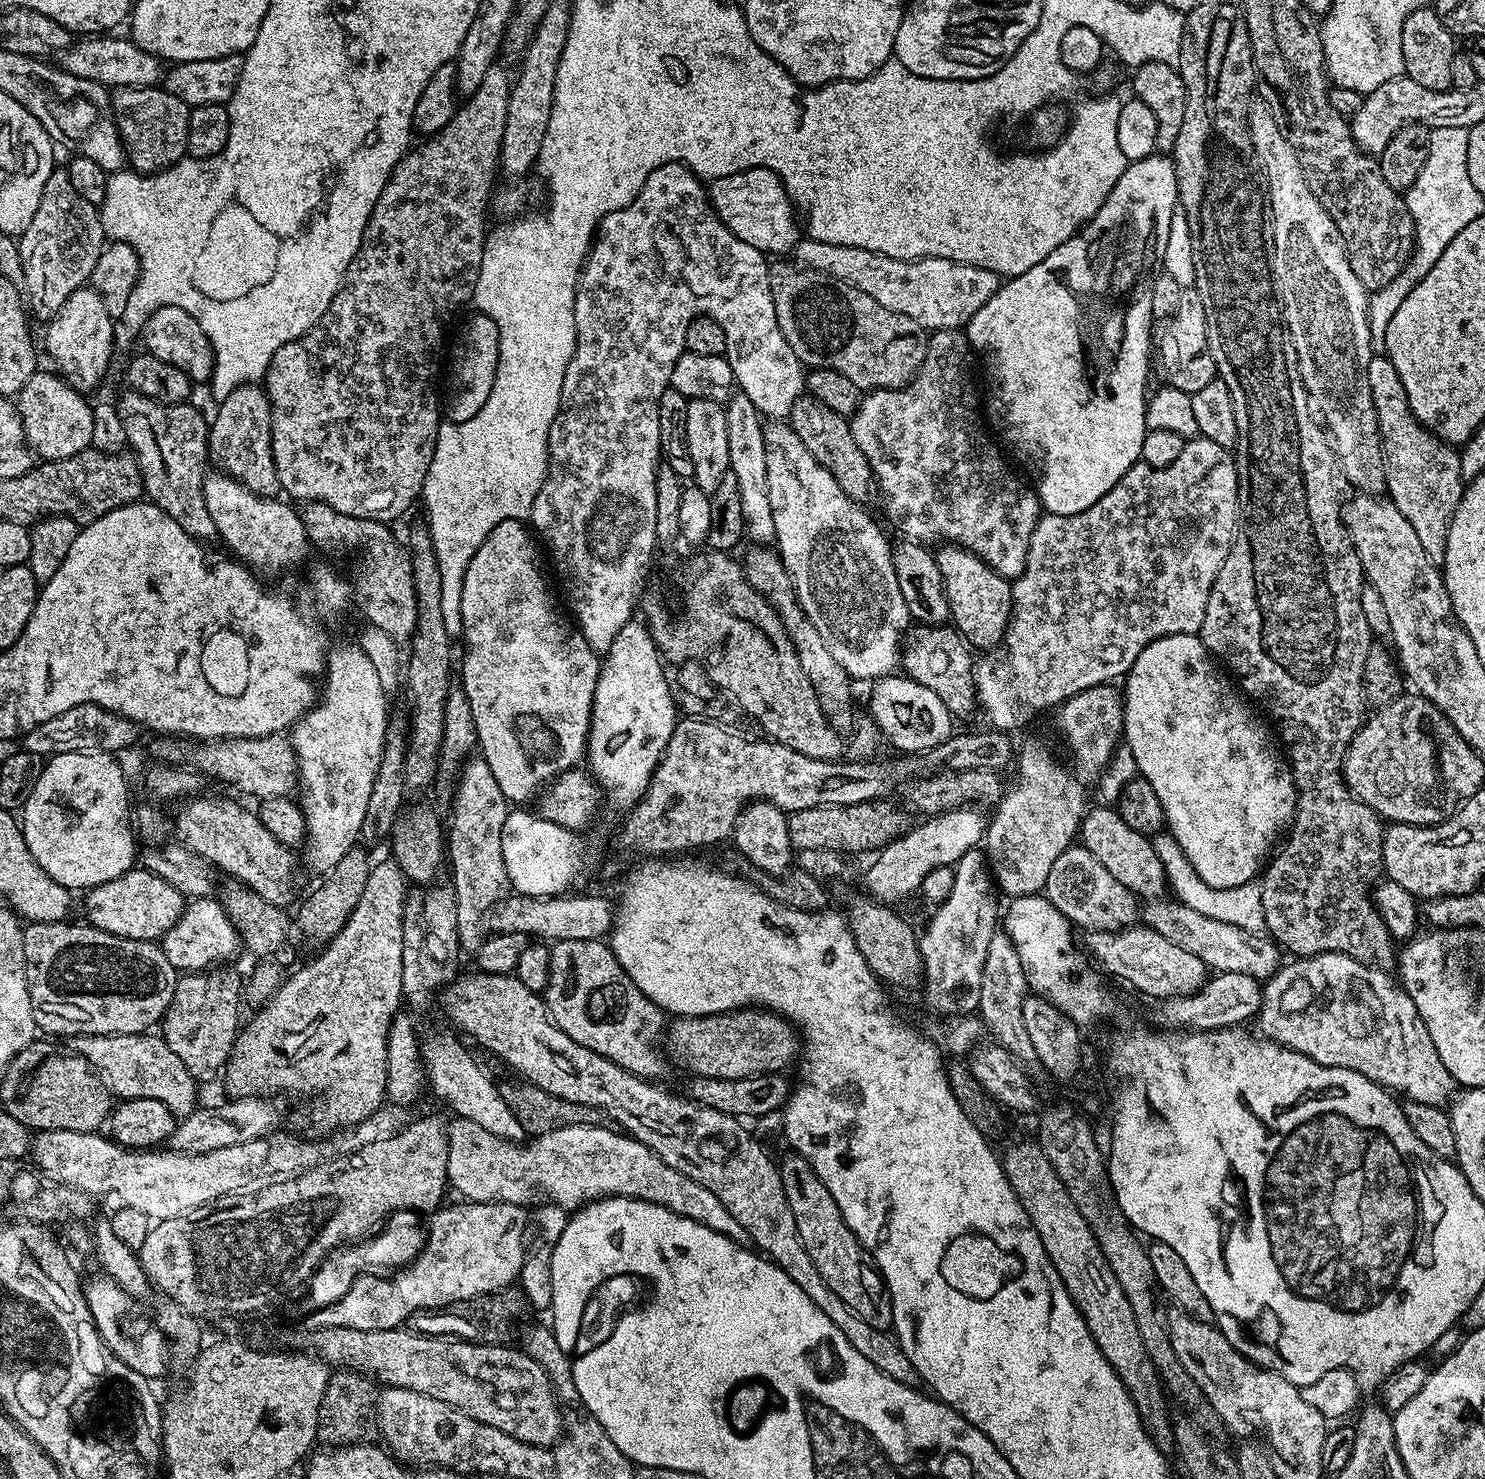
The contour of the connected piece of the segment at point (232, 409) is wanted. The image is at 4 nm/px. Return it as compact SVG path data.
M237 383L236 388L230 390L230 394L226 394L224 400L219 401L216 416L210 421L208 429L208 448L211 455L213 452L218 459L224 460L223 467L229 475L243 481L248 488L259 493L260 496L275 497L281 491L272 457L272 403L268 400L267 391L259 383Z

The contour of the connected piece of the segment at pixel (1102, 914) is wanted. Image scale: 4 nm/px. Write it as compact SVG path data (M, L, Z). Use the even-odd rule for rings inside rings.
M1079 842L1071 843L1064 853L1057 856L1042 892L1068 919L1069 925L1075 927L1077 924L1087 930L1120 930L1135 925L1138 920L1138 902L1134 894Z

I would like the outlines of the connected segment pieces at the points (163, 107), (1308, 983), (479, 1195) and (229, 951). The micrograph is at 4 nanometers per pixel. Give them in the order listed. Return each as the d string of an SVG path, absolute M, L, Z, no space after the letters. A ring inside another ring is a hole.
M164 86L117 87L111 93L111 98L116 124L120 127L131 167L135 171L151 174L185 159L188 150L186 130L190 106L182 102L182 98L178 98Z
M1323 952L1297 959L1295 963L1289 984L1287 974L1280 970L1269 976L1263 985L1254 1023L1265 1041L1302 1054L1322 1066L1349 1068L1388 1090L1398 1088L1409 1092L1407 1095L1419 1103L1440 1106L1449 1099L1454 1088L1452 1075L1442 1064L1430 1031L1403 987L1395 984L1386 973L1379 972L1376 969L1379 967L1341 952Z
M453 1119L453 1124L450 1123L446 1128L446 1135L448 1138L448 1184L451 1187L456 1187L458 1191L461 1192L465 1197L463 1198L468 1202L475 1202L478 1204L495 1204L497 1202L512 1202L517 1199L516 1197L516 1187L520 1184L520 1156L515 1152L517 1150L511 1143L507 1143L503 1140L500 1140L498 1137L495 1137L494 1134L490 1134L489 1131L484 1130L482 1126L478 1126L477 1123L463 1120L463 1119Z
M196 898L185 907L176 925L162 938L162 947L170 966L180 974L200 974L211 964L228 960L242 948L240 933L232 924L223 903L216 898Z

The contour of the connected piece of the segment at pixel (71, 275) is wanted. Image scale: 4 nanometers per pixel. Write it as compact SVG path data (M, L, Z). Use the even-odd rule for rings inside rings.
M53 167L50 178L46 178L42 202L38 202L38 214L34 214L34 222L30 222L18 240L22 281L28 287L33 310L43 318L55 316L74 290L91 281L105 243L97 205L86 202L86 198L74 190L67 167Z

